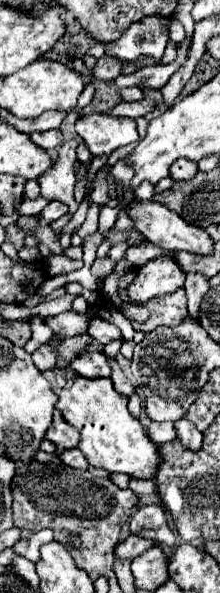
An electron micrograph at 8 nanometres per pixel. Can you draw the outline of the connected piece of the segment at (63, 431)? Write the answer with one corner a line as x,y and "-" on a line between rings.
57,409
53,413
53,425
49,427
49,431
47,431
45,437
51,439
59,447
59,451
61,449
77,447
77,441
79,441
79,433
63,419
61,411
57,411

